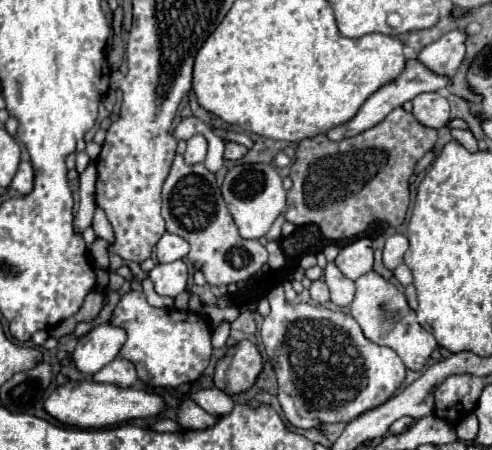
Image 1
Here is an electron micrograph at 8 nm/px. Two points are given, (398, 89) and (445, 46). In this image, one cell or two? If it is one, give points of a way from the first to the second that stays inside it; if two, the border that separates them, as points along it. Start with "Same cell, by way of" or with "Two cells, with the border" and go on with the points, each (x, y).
Two cells, with the border (418, 58), (421, 61), (421, 64), (424, 64), (426, 65), (426, 67), (432, 69), (434, 73), (437, 73), (441, 76), (450, 76), (451, 78)

